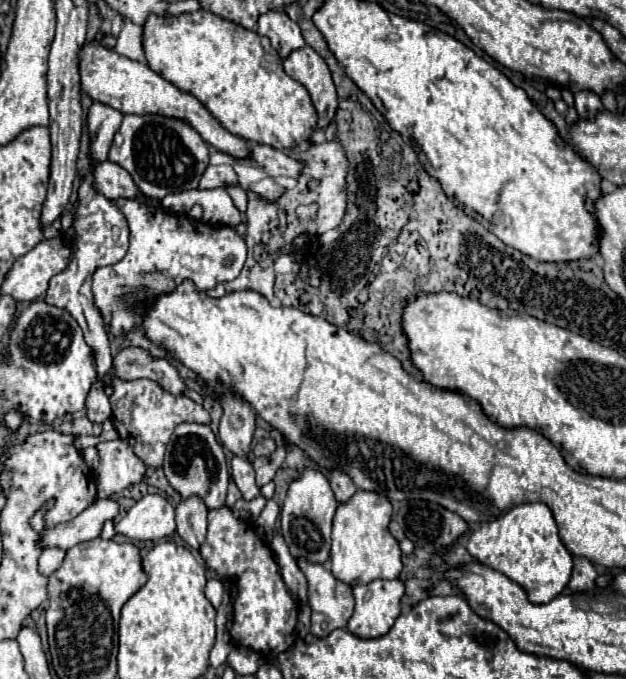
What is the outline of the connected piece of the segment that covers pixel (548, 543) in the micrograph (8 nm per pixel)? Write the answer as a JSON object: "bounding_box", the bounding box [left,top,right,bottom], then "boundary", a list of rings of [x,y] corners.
{"bounding_box":[466,502,572,604],"boundary":[[[542,502],[514,506],[502,518],[476,526],[468,536],[466,550],[480,564],[502,572],[512,582],[520,584],[532,604],[546,604],[556,598],[566,588],[572,574],[572,554],[558,536],[550,508]]]}

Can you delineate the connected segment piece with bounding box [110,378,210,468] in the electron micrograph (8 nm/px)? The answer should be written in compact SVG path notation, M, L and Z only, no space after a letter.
M114 380L112 382L114 394L110 396L112 404L112 422L120 434L122 440L128 438L128 444L134 448L134 454L148 466L148 468L158 468L158 456L164 454L166 444L170 436L174 434L174 428L182 422L198 422L198 424L210 424L208 412L194 400L186 396L174 396L160 388L152 380L132 380L132 382L122 382Z

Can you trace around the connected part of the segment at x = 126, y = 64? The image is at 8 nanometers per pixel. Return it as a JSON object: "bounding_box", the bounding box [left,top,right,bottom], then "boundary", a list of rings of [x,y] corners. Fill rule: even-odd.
{"bounding_box":[80,42,252,160],"boundary":[[[100,42],[82,46],[82,50],[80,50],[80,82],[82,82],[82,90],[94,102],[112,106],[112,108],[120,110],[122,114],[138,114],[138,116],[158,114],[158,116],[166,116],[166,118],[184,120],[202,136],[202,140],[206,144],[214,146],[216,150],[220,150],[236,160],[244,160],[244,158],[252,156],[250,142],[224,130],[196,96],[178,90],[174,84],[166,82],[160,74],[150,70],[146,64],[124,58],[124,56],[116,54],[114,50],[100,46]]]}

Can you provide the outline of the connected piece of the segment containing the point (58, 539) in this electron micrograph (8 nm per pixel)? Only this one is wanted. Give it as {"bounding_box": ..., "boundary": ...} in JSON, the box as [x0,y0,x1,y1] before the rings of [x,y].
{"bounding_box":[40,498,120,550],"boundary":[[[112,498],[96,500],[84,512],[80,512],[80,516],[76,516],[74,520],[58,524],[52,530],[42,530],[40,544],[44,548],[58,546],[62,550],[70,550],[72,546],[76,546],[80,542],[98,538],[104,522],[114,520],[118,516],[118,512],[120,512],[120,504],[116,500],[112,500]]]}

